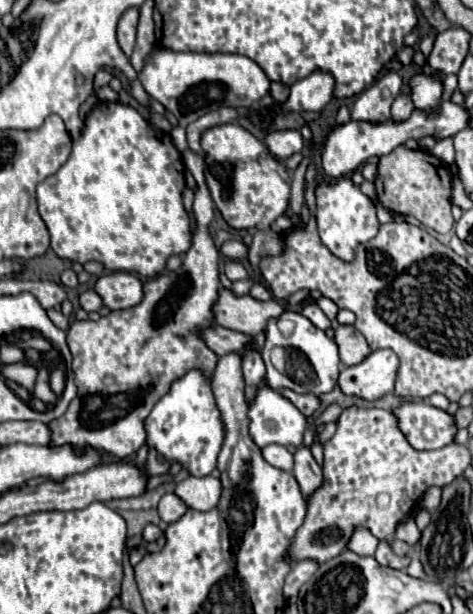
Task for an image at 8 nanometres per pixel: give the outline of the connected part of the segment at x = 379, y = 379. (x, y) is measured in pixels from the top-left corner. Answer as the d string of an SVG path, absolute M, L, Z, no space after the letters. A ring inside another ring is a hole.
M375 350L363 362L341 368L339 388L345 396L375 402L393 392L397 366L399 360L393 350Z

